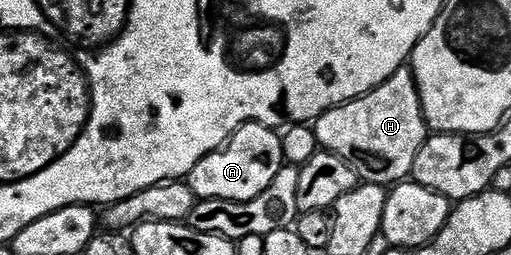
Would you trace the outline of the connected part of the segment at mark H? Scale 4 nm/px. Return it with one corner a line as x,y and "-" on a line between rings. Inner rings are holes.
408,69
394,73
394,77
390,77
378,89
322,113
314,121
314,130
321,148
347,161
355,169
357,180
376,183
383,188
399,185
411,176
414,157
418,157
418,149
422,149
430,134
428,122
422,113
416,82

